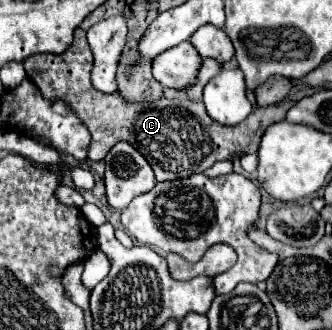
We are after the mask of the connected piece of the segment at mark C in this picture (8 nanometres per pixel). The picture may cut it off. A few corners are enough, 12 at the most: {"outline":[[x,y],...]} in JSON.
{"outline":[[86,32],[24,68],[92,136],[90,160],[128,140],[158,182],[254,154],[286,104],[232,128],[184,98],[128,104],[90,84]]}

